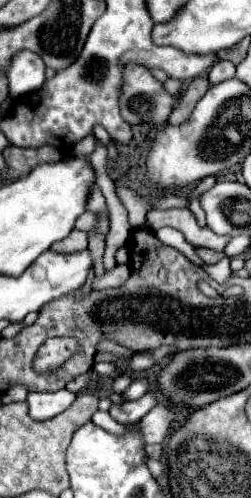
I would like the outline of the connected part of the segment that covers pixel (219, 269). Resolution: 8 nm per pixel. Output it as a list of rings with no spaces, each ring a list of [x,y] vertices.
[[[224,257],[220,263],[216,263],[216,265],[206,265],[204,267],[208,273],[210,273],[210,277],[214,277],[218,283],[224,283],[228,277],[230,277],[230,259],[228,257]]]

